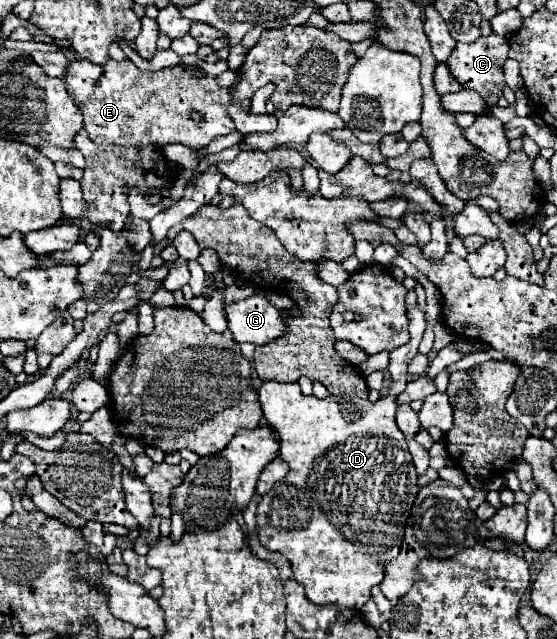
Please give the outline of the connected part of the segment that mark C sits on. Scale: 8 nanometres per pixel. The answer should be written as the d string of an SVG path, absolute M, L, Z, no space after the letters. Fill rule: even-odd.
M489 35L489 37L479 37L475 43L457 43L455 49L451 51L447 59L447 67L453 73L453 77L465 87L477 91L489 105L497 105L503 87L505 87L505 75L503 75L503 63L507 61L509 53L509 43L505 37L499 35Z

